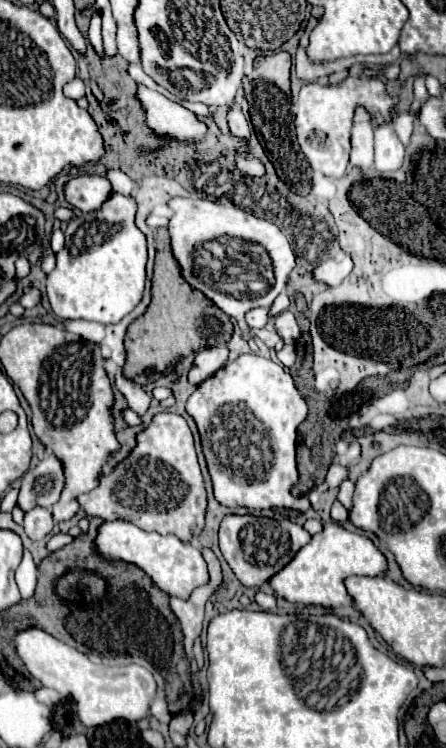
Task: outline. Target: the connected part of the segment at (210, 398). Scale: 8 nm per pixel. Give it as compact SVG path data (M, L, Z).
M258 354L238 356L198 384L186 402L186 412L198 426L214 498L222 506L294 508L302 512L310 508L310 504L298 504L298 498L290 494L290 488L298 482L296 428L304 422L308 404L280 364Z

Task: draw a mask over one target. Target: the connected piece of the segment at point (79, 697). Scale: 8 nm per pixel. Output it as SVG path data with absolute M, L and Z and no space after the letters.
M28 628L16 634L16 650L24 660L28 672L46 688L54 688L60 694L68 694L78 702L78 716L84 726L102 726L114 720L138 722L150 714L150 704L156 696L154 676L138 666L104 666L92 664L76 648L56 640L42 628Z

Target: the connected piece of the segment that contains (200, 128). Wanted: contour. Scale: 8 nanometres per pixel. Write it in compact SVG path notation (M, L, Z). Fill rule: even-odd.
M138 86L138 96L146 110L148 126L152 126L158 136L178 138L192 144L198 144L204 138L206 126L198 122L196 114L192 114L184 106L168 100L164 94L154 92L146 86Z

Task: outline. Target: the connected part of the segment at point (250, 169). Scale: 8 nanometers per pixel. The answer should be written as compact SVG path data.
M242 158L242 160L238 160L238 170L240 170L244 176L262 176L262 174L264 174L264 166L262 166L258 160L252 160L252 158Z

